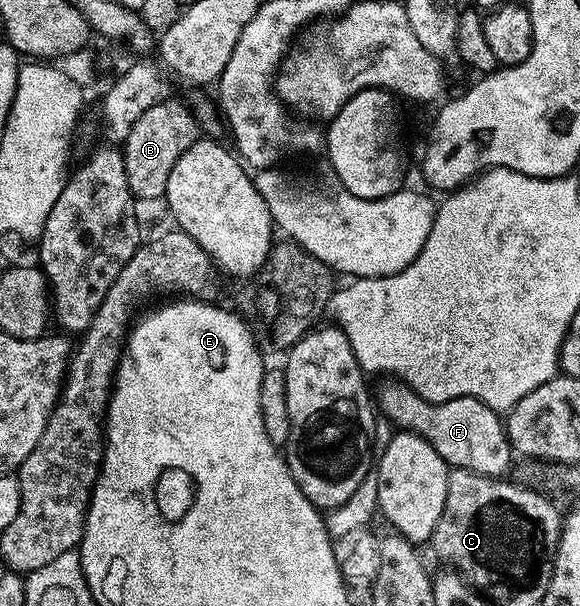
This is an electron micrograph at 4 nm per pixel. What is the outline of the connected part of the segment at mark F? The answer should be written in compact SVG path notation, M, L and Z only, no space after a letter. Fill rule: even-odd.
M394 379L389 383L391 385L384 386L376 393L376 405L381 416L383 413L392 424L398 425L394 427L423 437L453 468L470 469L473 473L487 475L505 474L502 472L512 458L510 440L506 438L503 418L492 407L488 407L488 403L461 397L433 405L401 381Z

